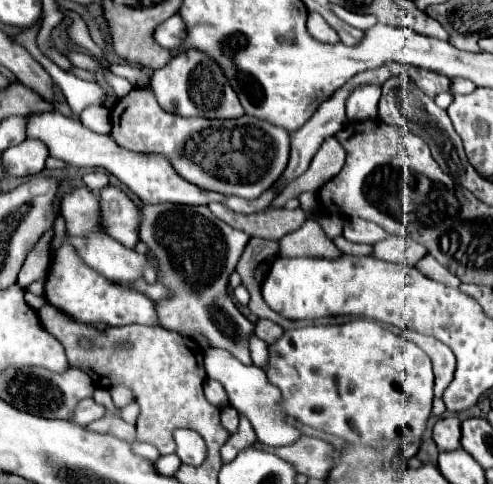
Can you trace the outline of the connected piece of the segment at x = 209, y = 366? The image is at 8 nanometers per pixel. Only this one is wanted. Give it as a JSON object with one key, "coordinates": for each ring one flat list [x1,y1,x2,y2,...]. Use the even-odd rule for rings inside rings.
{"coordinates":[[206,349,204,367,206,367,206,373,210,379,222,383,222,387,228,393,230,405,250,419,252,429,254,429,260,443,264,443,268,447,280,447,280,445,294,443,302,435,296,427,292,427,284,421,284,413,278,407,280,405,280,391,276,391,276,387,272,383,268,383,264,371,260,367,242,365,238,359,234,359,228,351,222,351,222,349]]}

